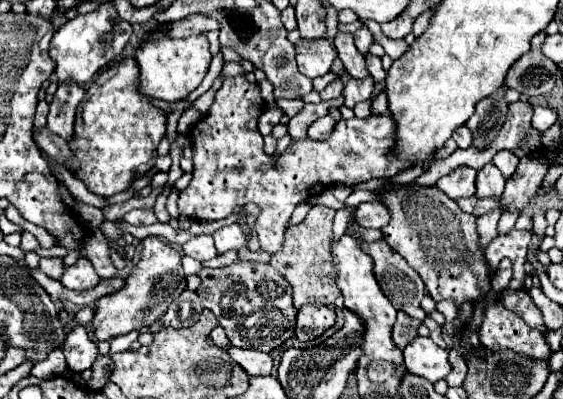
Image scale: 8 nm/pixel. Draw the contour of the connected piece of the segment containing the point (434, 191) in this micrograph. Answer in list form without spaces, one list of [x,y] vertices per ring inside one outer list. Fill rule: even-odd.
[[[397,185],[397,187],[385,187],[379,191],[379,201],[389,209],[391,221],[381,229],[383,239],[401,255],[407,259],[407,263],[421,275],[427,293],[433,297],[433,301],[451,299],[457,307],[457,315],[461,313],[463,303],[471,303],[475,309],[477,303],[487,299],[491,291],[491,279],[493,269],[489,267],[485,259],[485,249],[479,245],[479,233],[477,233],[477,217],[463,213],[455,201],[451,201],[441,189],[437,187],[421,187],[421,185]]]

